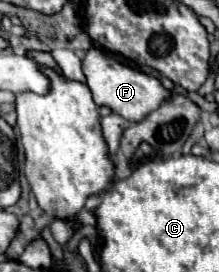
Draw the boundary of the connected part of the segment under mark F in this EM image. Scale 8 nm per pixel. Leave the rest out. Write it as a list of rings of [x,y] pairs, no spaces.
[[[90,47],[86,53],[86,59],[82,61],[82,71],[86,75],[86,83],[92,91],[94,103],[96,105],[106,105],[110,107],[114,113],[122,115],[128,121],[140,121],[144,119],[148,113],[156,111],[156,107],[160,107],[160,103],[164,103],[164,99],[172,97],[172,91],[166,89],[160,79],[146,75],[142,71],[136,71],[128,65],[122,65],[120,61],[104,55],[100,49]]]

